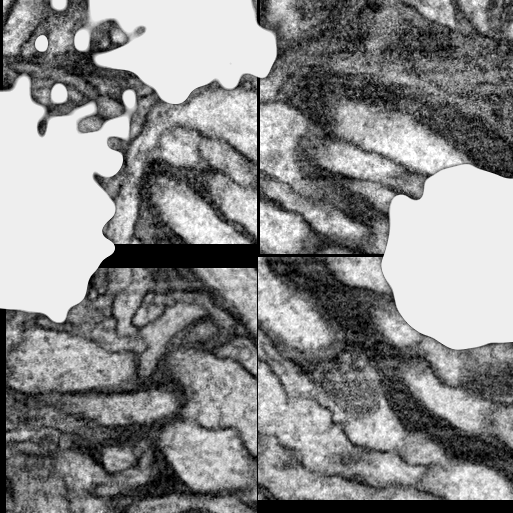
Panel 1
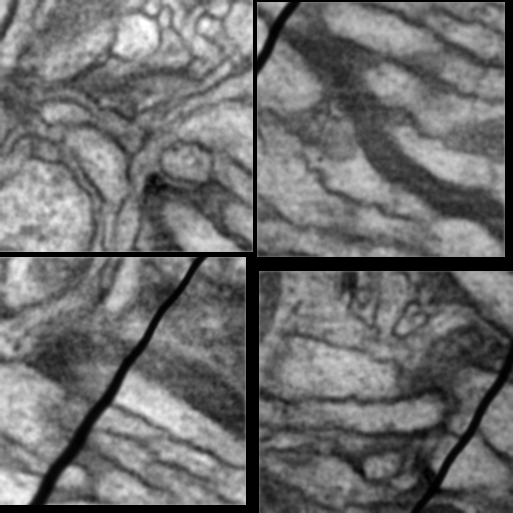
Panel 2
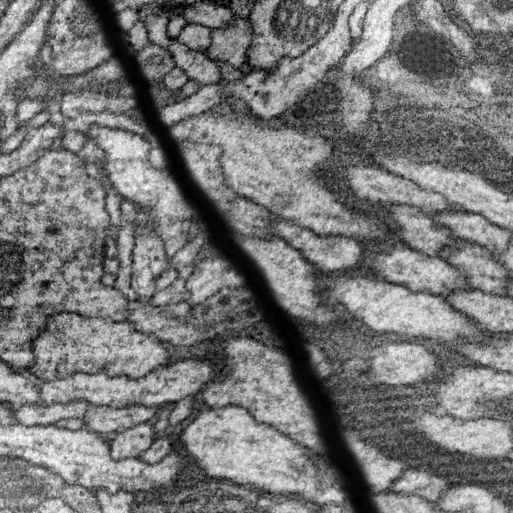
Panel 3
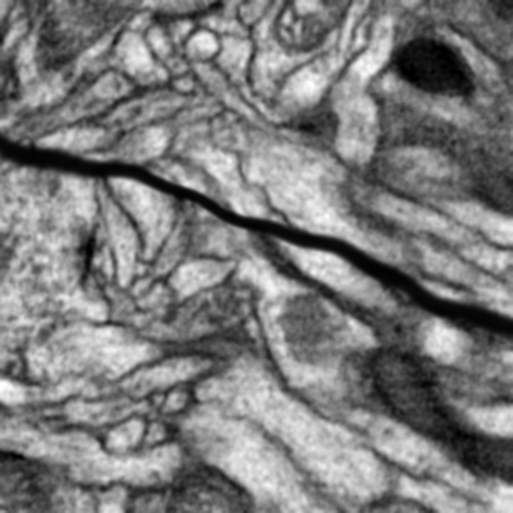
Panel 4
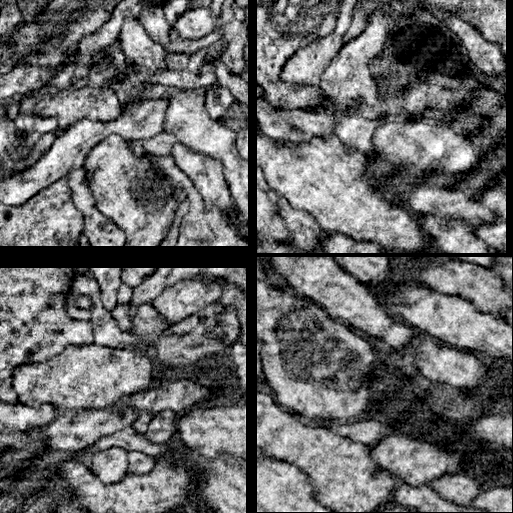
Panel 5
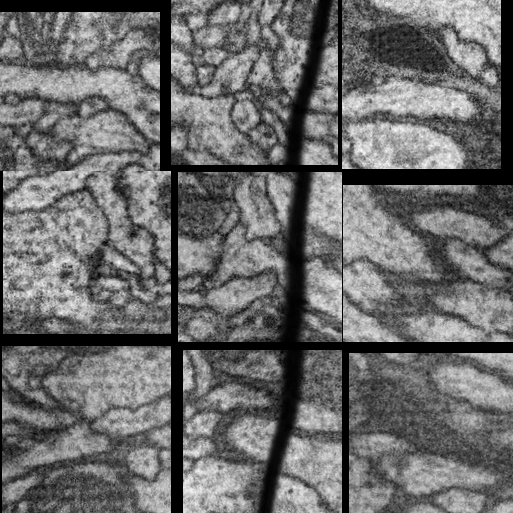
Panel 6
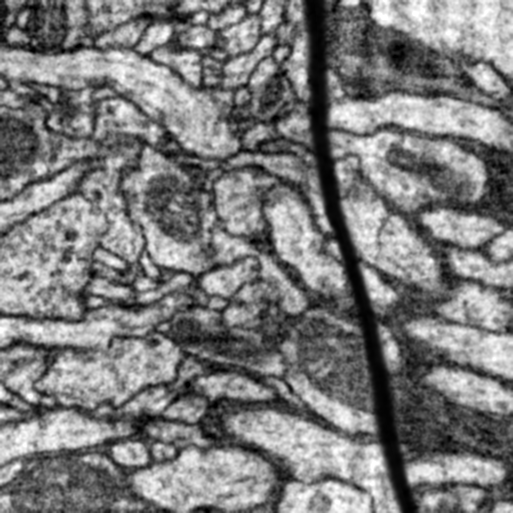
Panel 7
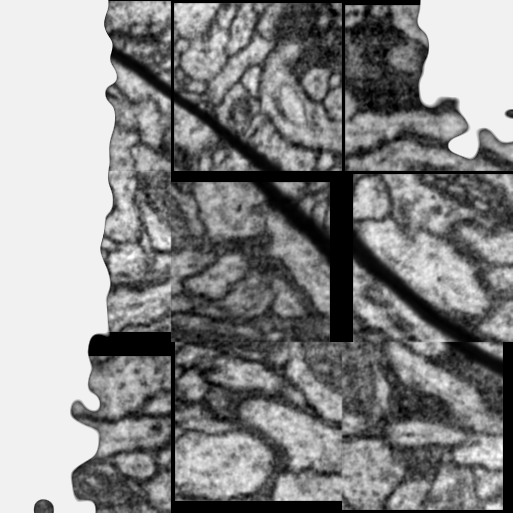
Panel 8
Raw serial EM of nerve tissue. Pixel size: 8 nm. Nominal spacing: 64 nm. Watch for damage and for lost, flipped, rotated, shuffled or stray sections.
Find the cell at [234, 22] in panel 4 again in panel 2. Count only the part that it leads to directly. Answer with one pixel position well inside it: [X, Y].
[217, 9]

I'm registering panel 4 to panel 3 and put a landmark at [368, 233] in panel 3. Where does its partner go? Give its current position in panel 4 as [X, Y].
[373, 250]

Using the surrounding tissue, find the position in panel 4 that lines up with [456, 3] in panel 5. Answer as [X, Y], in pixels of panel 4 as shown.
[459, 19]

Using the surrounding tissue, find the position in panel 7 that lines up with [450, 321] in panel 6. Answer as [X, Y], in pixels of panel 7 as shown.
[427, 315]

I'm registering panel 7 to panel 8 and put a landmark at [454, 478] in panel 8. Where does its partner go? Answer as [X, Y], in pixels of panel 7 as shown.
[442, 497]

